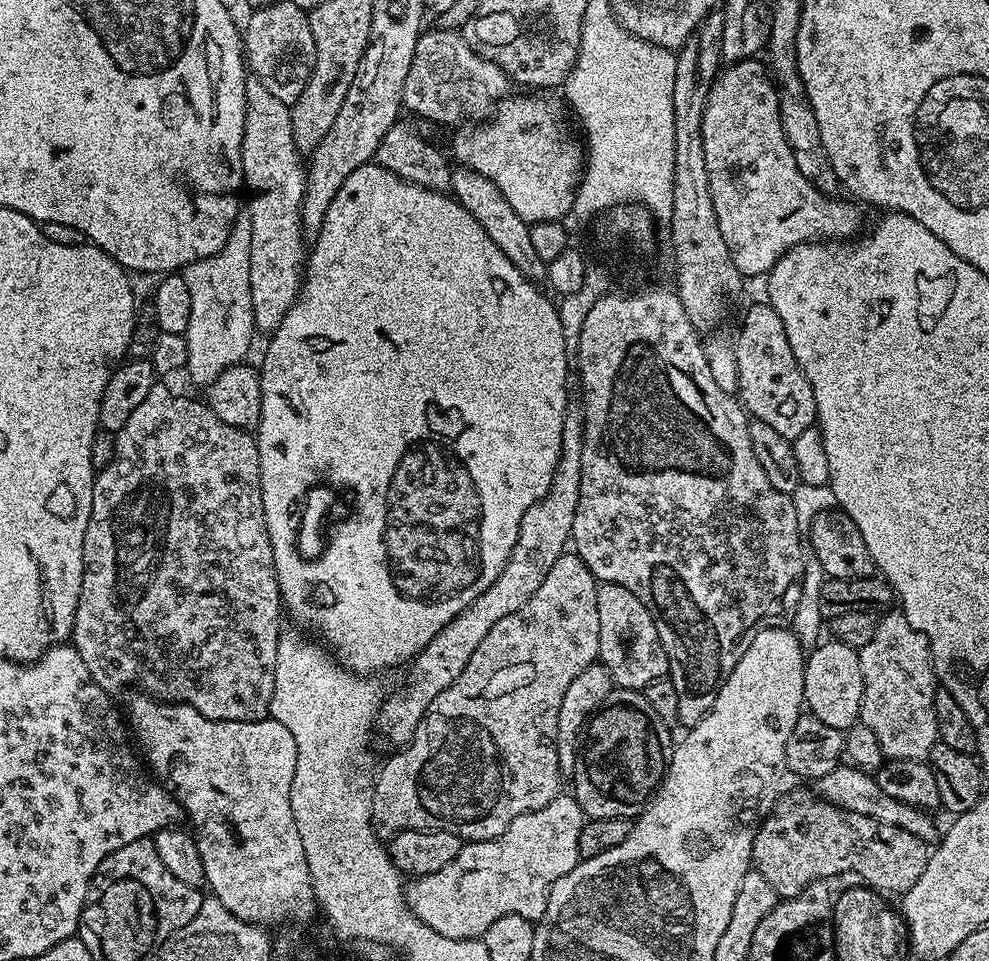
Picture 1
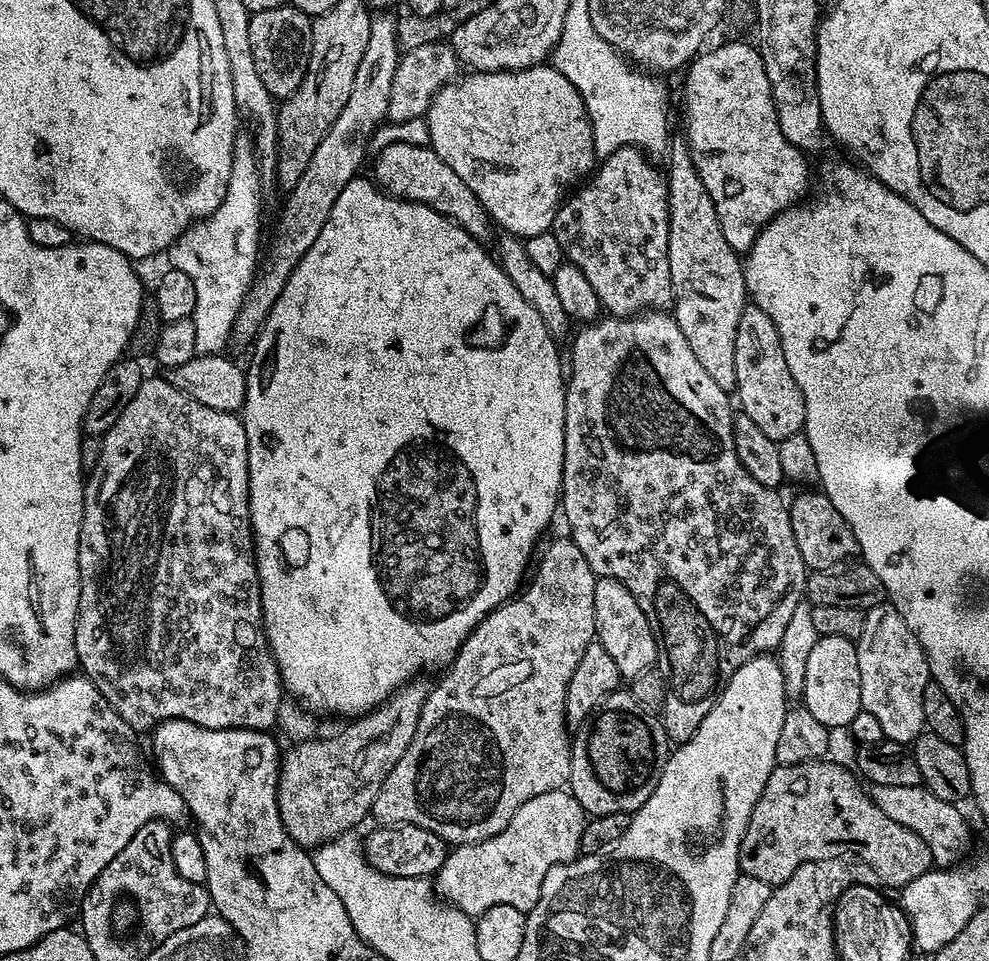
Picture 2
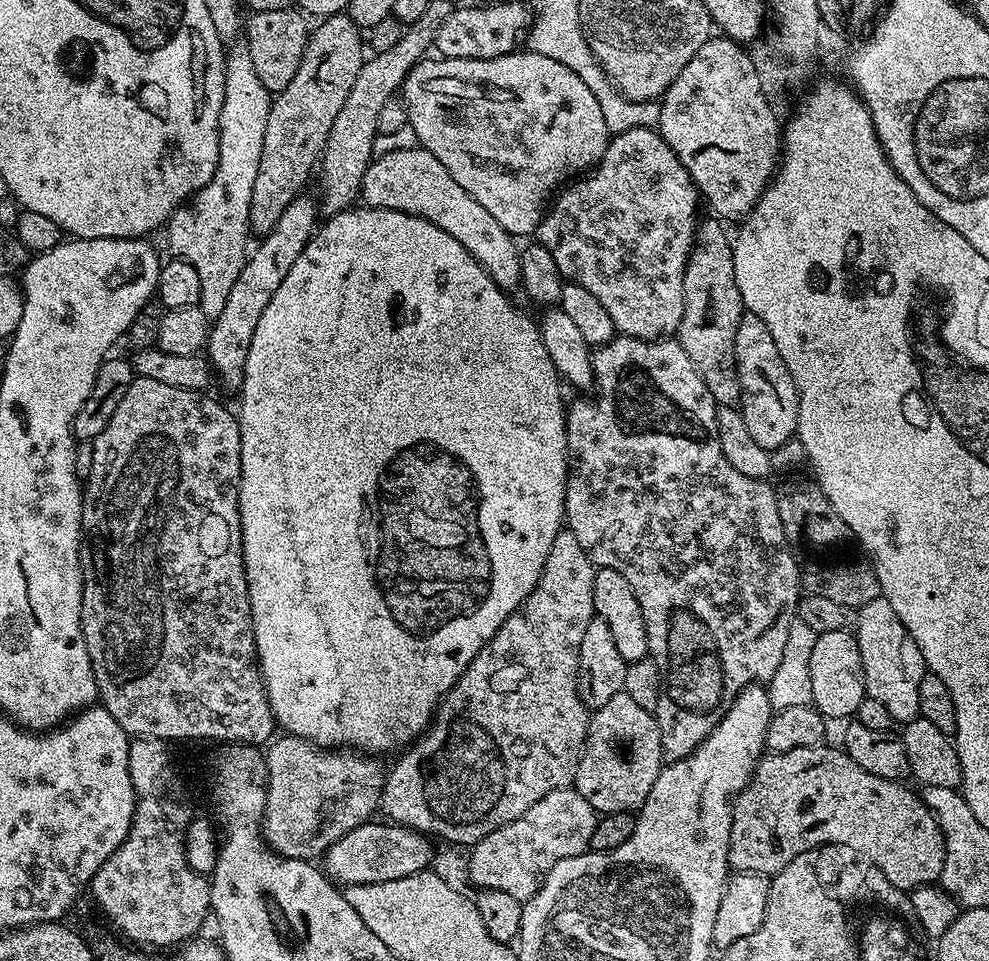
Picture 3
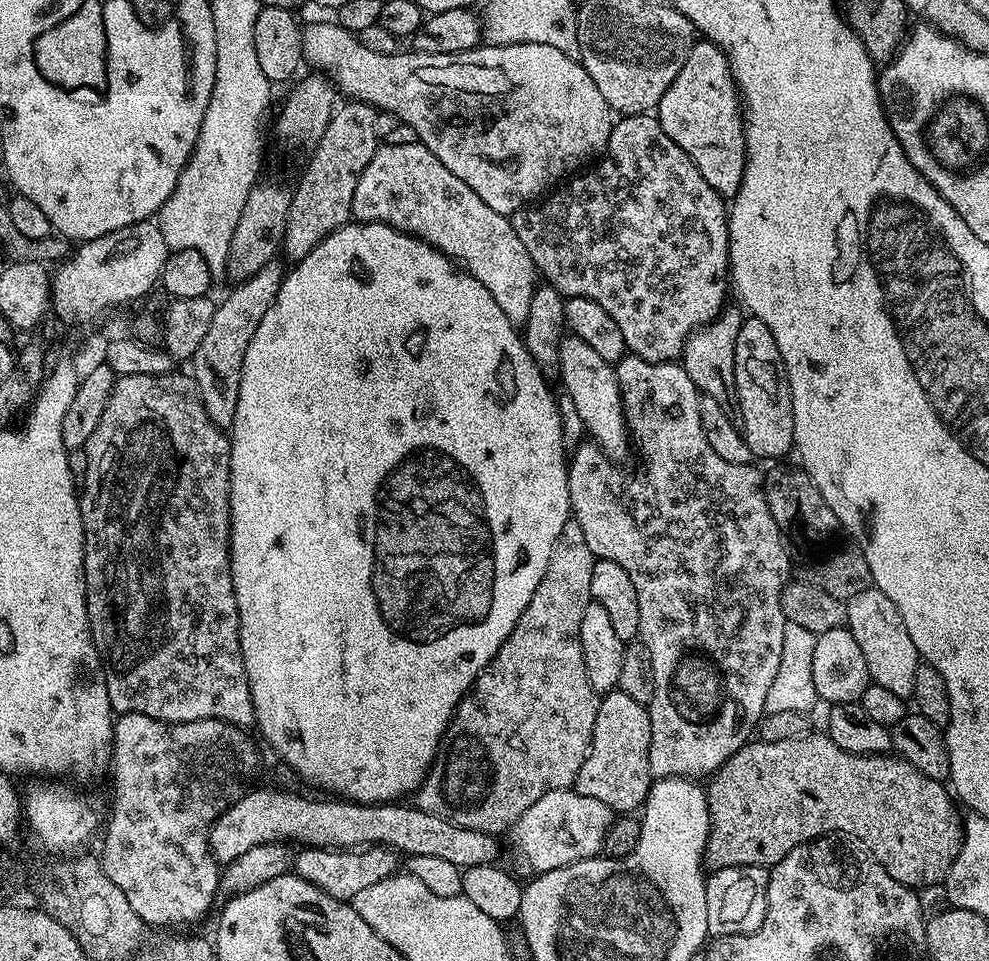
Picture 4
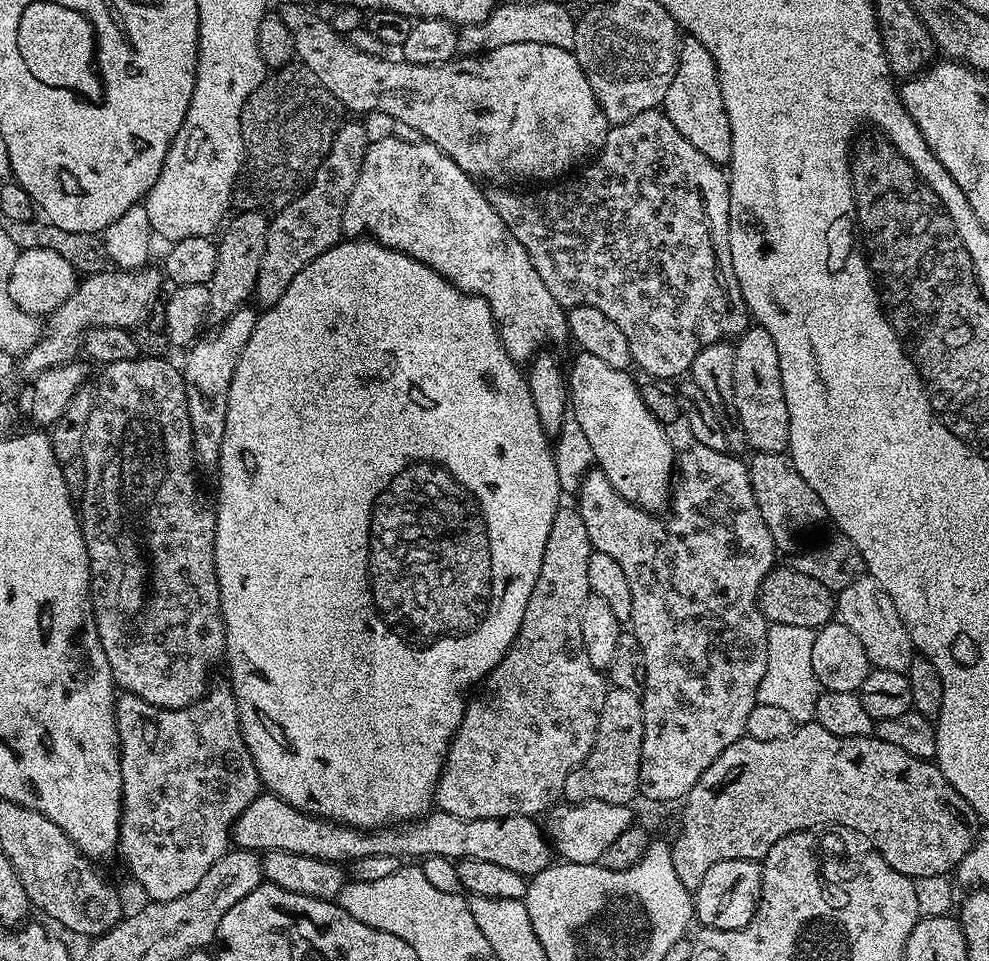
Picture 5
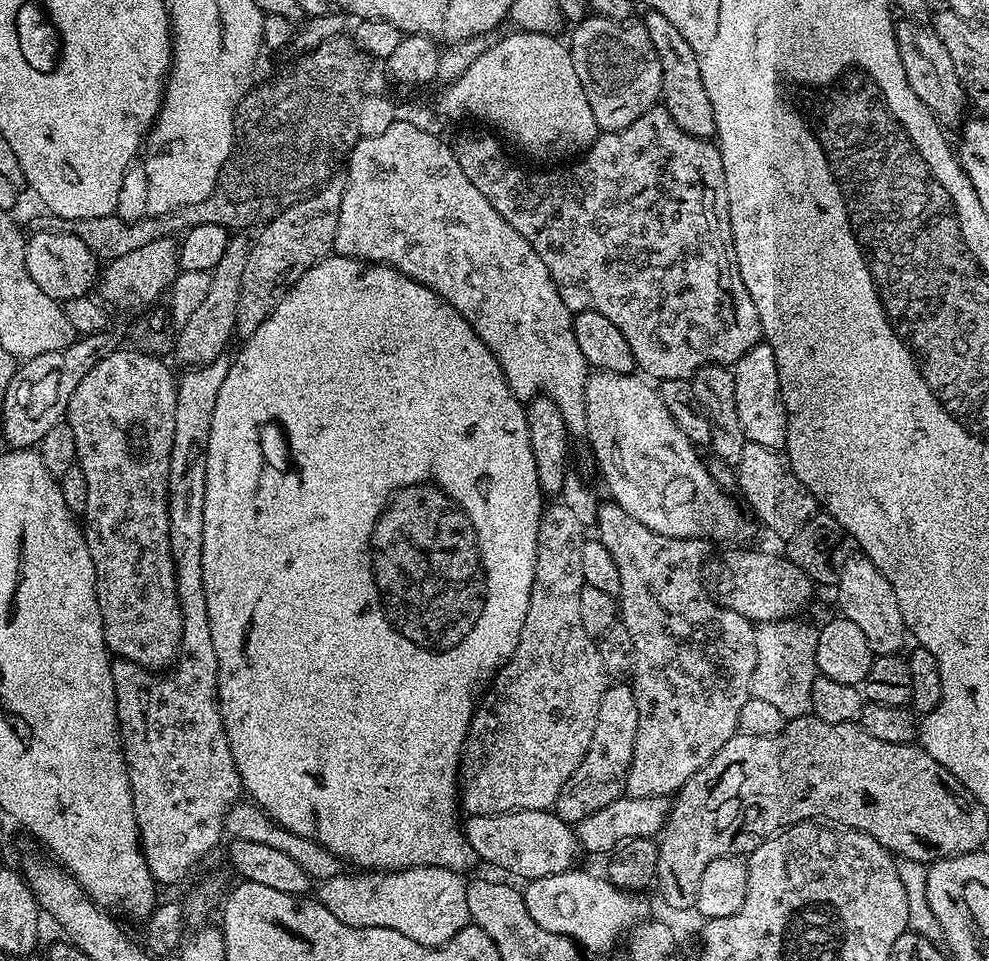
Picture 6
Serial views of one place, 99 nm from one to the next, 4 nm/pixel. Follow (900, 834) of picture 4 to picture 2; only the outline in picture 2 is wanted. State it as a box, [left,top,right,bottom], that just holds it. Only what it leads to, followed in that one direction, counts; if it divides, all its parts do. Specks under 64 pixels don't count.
[741,758,933,890]

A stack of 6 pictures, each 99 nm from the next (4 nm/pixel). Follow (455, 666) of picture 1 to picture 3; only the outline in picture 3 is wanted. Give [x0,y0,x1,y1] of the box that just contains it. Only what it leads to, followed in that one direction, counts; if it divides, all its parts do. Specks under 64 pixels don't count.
[262,735,386,862]

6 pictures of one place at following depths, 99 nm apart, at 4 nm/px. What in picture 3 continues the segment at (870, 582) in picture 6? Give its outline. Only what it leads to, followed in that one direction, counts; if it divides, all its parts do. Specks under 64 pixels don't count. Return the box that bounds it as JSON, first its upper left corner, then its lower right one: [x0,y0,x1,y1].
[854,599,926,722]

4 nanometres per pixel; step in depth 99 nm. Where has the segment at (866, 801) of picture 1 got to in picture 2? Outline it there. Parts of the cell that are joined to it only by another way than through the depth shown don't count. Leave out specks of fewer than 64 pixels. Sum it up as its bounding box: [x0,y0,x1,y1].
[870,784,972,868]

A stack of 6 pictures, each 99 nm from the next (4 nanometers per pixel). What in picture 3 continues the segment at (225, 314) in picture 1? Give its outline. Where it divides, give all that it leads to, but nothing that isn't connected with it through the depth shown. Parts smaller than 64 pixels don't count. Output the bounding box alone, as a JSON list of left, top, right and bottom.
[166,43,273,318]

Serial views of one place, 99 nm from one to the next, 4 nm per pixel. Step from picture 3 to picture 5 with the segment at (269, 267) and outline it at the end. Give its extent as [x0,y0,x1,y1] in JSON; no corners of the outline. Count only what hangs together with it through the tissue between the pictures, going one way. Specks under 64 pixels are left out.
[182,306,258,465]

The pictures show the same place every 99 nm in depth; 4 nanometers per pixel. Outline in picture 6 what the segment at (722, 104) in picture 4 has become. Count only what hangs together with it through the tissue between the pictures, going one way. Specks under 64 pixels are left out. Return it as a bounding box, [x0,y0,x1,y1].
[642,10,715,138]

